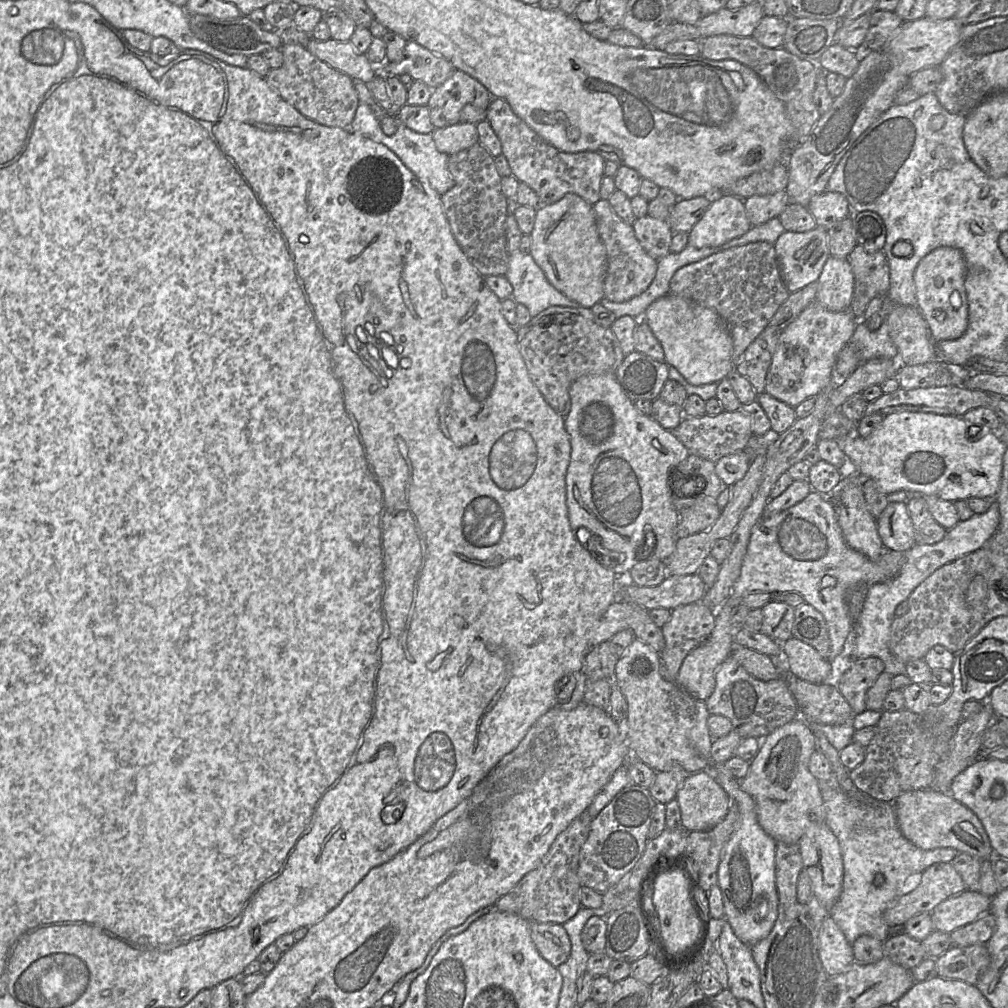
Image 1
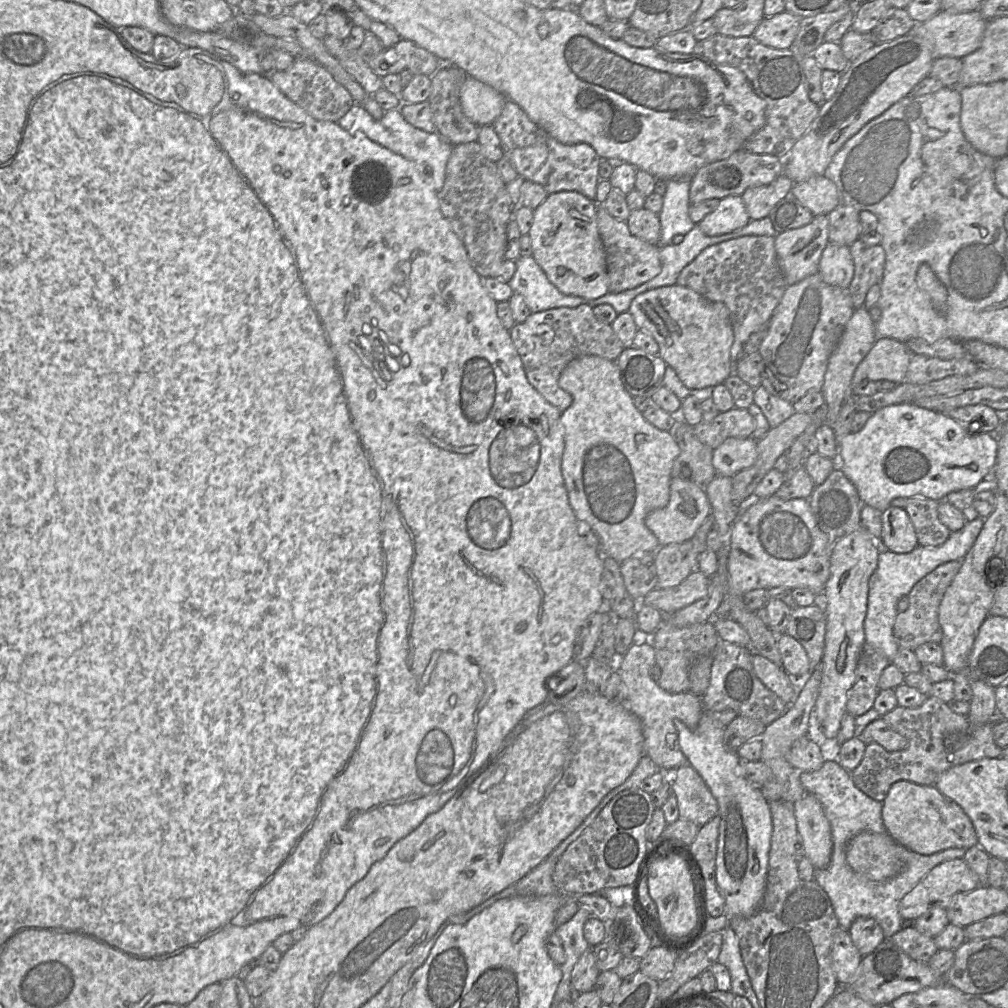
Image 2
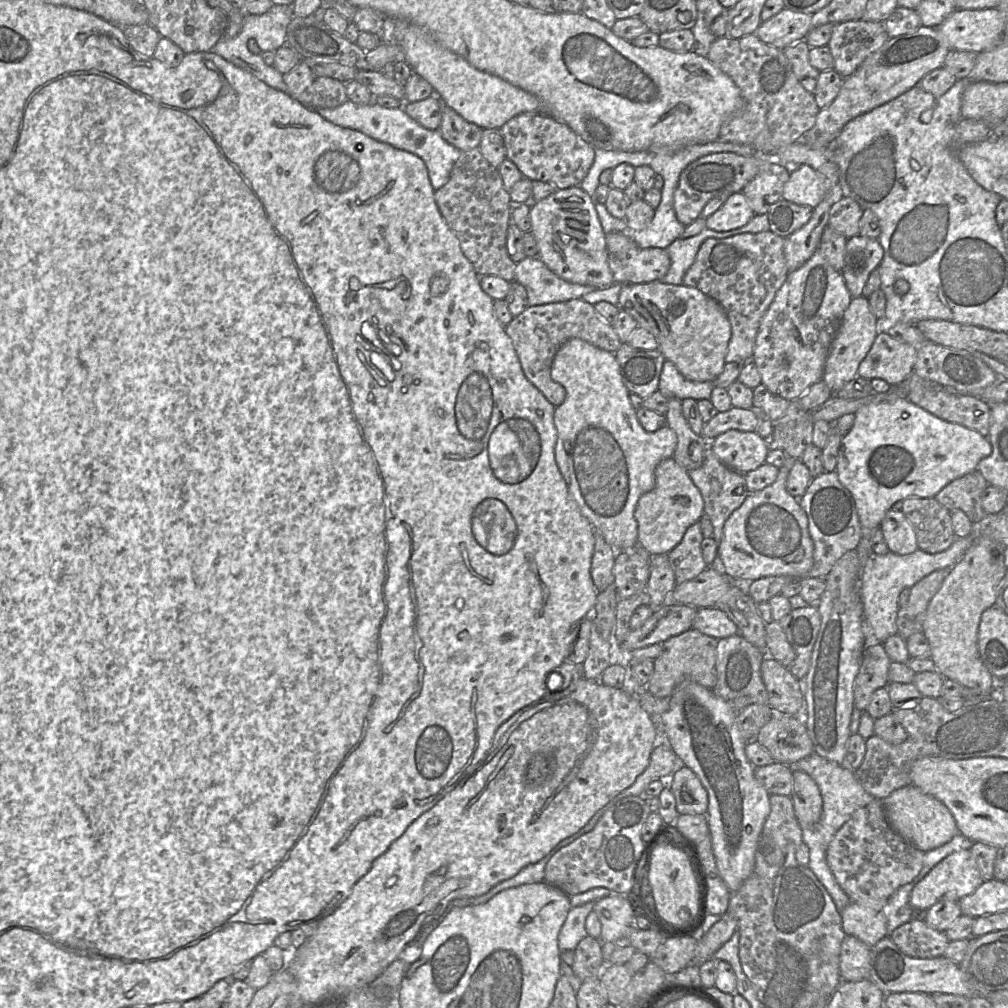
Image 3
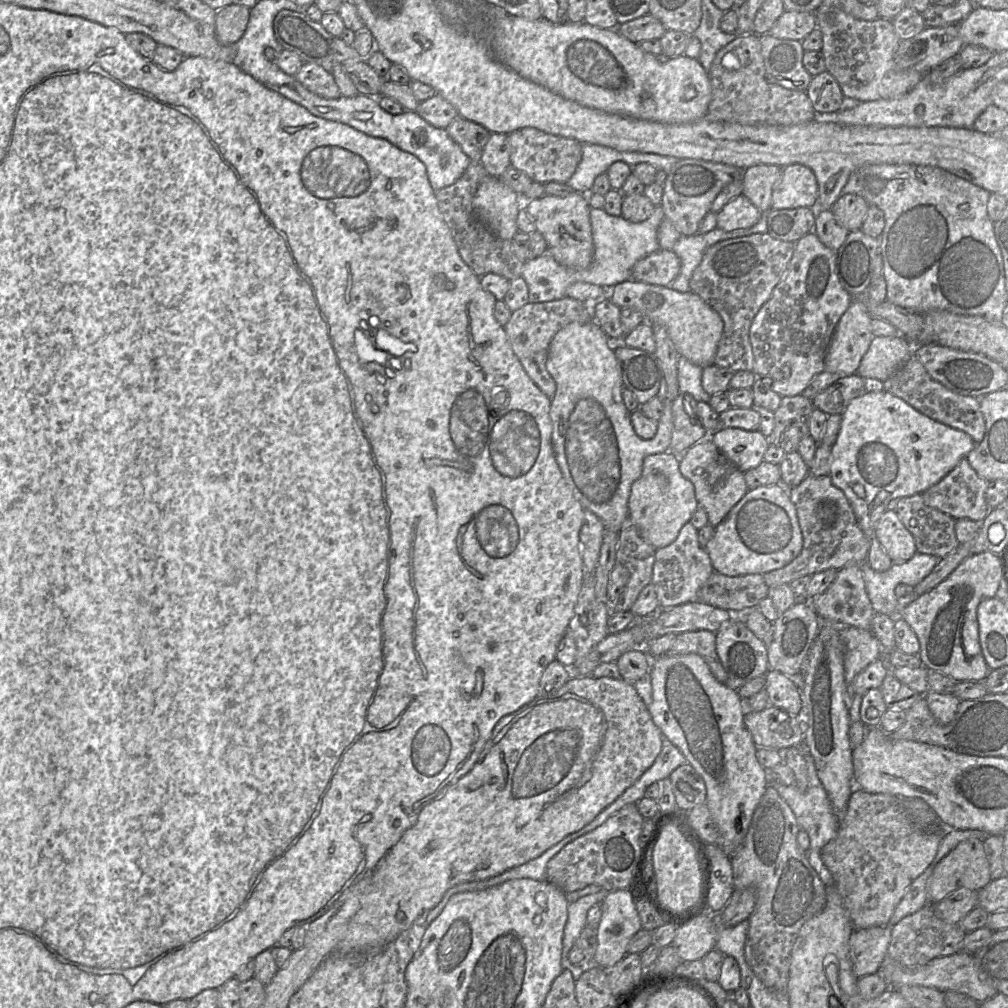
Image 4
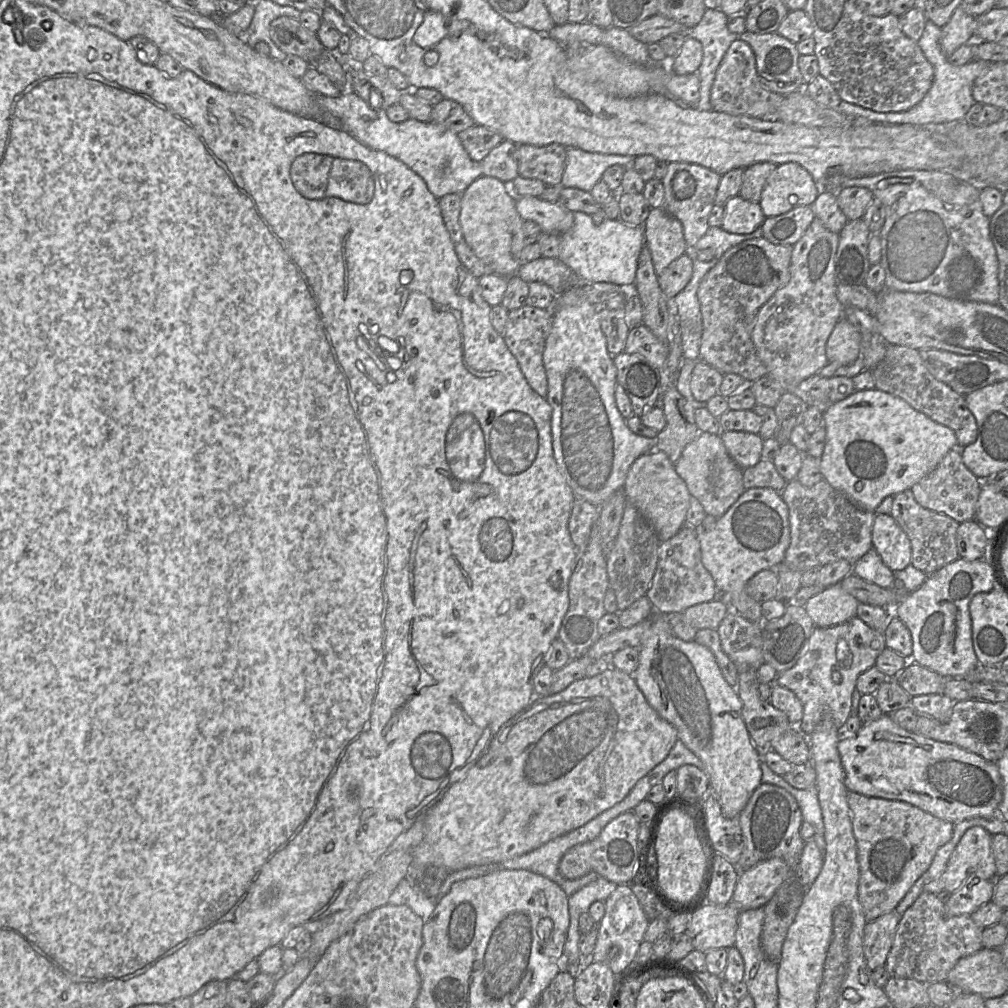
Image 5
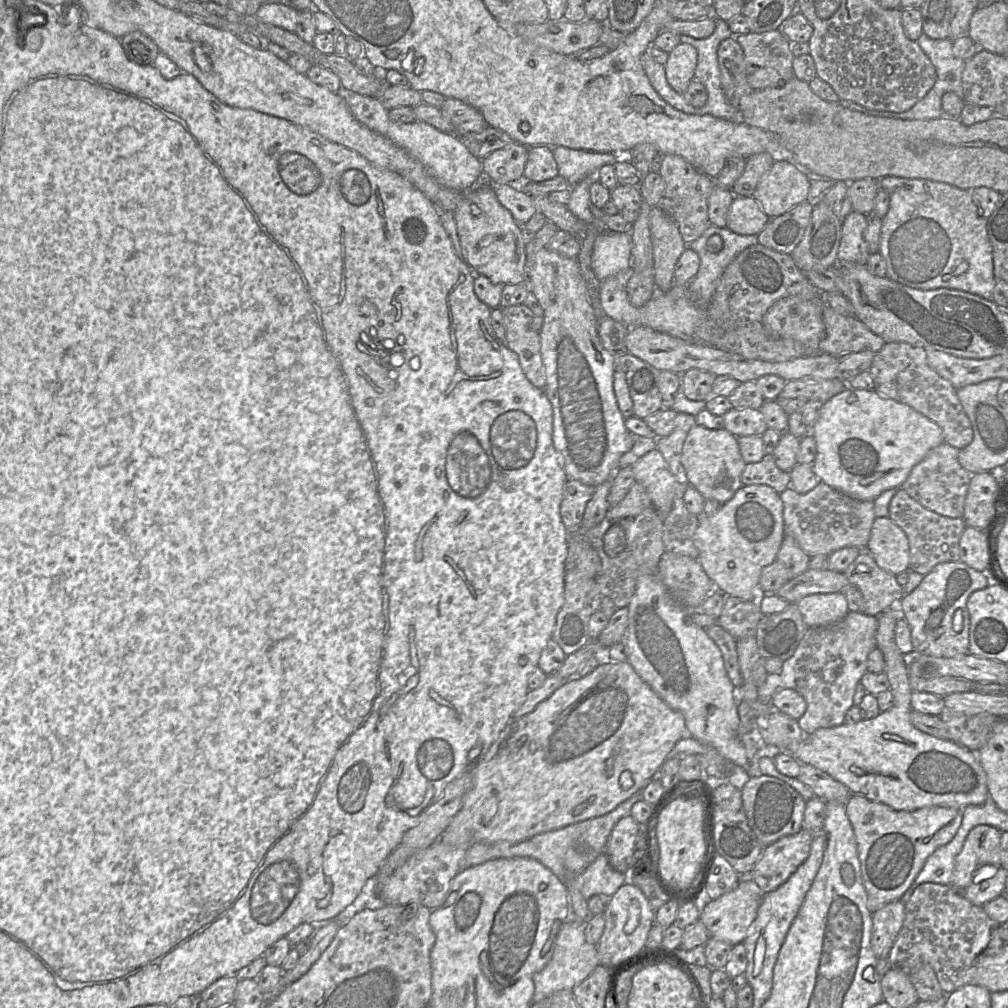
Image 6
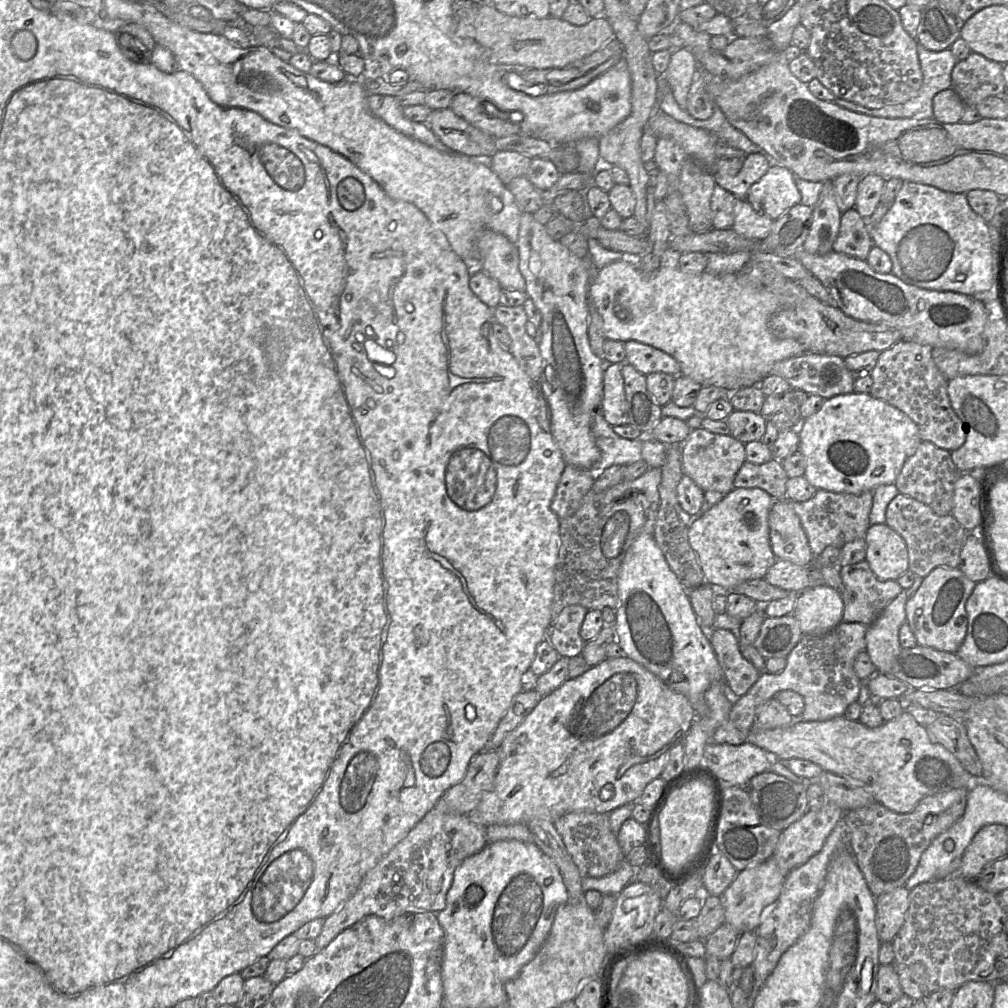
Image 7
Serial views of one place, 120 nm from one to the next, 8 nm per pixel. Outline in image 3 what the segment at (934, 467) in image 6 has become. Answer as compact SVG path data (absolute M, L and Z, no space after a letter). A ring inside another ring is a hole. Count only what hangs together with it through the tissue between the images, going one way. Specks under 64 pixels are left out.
M974 470L949 482L936 494L935 499L950 511L962 510L975 524L988 515L981 503L981 495L987 486L983 475Z

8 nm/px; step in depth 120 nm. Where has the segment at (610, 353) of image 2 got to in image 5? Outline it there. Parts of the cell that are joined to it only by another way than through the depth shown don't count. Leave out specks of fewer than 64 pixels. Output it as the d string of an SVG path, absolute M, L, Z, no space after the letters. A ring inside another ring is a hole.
M525 305L510 310L504 332L504 341L516 357L519 367L531 388L546 398L548 392L547 375L543 364L543 351L553 324L553 317L546 309Z

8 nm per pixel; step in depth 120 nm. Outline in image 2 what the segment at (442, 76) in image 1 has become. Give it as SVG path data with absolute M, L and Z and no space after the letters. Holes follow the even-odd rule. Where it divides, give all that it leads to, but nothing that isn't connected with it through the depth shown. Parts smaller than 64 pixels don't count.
M404 39L365 60L381 78L388 74L399 74L403 70L409 70L413 75L432 77L443 64L434 54Z

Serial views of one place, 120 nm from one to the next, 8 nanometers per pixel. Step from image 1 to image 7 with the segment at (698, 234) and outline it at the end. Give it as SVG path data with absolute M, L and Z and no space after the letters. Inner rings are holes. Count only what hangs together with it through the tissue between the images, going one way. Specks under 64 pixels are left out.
M739 199L736 202L731 228L745 238L761 241L770 234L773 221L766 214L755 209L746 199Z

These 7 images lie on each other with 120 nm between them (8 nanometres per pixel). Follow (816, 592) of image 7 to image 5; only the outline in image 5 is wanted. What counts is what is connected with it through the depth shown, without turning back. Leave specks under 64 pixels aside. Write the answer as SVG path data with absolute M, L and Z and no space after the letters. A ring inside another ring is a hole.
M839 583L812 596L804 608L816 627L831 627L857 616L859 603Z

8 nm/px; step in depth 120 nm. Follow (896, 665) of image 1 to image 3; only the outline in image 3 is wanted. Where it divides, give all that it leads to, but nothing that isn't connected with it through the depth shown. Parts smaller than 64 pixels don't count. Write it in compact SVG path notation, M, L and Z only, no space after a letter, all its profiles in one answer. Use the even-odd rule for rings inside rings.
M970 534L965 537L957 537L948 549L935 554L924 552L919 548L907 555L898 555L890 551L885 555L871 553L861 572L861 599L864 618L871 630L871 638L883 643L888 637L897 634L896 619L900 593L904 589L910 589L922 578L936 570L952 568L973 543L974 538Z

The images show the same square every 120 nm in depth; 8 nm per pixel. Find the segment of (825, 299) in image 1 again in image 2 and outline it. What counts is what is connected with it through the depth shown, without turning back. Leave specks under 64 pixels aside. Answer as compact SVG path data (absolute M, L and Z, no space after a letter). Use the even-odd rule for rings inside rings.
M829 242L820 257L819 274L829 285L848 288L854 275L849 246Z

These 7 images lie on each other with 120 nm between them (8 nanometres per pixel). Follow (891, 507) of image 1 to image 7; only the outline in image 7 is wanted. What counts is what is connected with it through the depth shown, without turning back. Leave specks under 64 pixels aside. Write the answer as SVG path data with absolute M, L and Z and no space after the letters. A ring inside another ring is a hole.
M886 523L870 525L865 541L865 560L880 580L897 580L909 569L906 542Z

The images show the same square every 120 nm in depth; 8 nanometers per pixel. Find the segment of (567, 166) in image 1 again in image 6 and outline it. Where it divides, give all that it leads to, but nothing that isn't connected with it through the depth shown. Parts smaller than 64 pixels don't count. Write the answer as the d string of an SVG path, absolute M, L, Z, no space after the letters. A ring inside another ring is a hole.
M545 145L529 147L524 170L525 182L543 182L558 175L552 148Z

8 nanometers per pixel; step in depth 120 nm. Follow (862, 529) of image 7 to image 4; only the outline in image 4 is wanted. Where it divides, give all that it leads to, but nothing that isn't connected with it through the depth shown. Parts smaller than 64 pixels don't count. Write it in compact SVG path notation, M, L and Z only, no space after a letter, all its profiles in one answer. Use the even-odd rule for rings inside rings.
M807 475L796 487L787 489L796 507L799 525L803 535L803 547L799 555L780 569L763 574L769 588L790 584L806 575L835 569L851 564L864 564L871 545L871 538L861 529L853 508L844 492L833 485L829 475Z

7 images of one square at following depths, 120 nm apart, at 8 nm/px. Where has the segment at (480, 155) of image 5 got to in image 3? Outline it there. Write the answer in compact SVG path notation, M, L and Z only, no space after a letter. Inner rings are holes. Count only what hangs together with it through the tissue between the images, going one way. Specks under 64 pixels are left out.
M443 104L442 123L439 131L448 143L460 151L479 148L483 130L479 126L467 122L453 109Z

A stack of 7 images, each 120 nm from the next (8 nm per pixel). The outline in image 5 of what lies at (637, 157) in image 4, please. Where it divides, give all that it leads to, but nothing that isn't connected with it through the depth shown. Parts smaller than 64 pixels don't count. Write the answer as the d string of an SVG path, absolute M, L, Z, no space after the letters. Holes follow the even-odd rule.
M575 147L565 148L566 161L561 186L589 192L602 179L607 168L616 164L626 169L633 167L633 161L637 157L592 153Z

